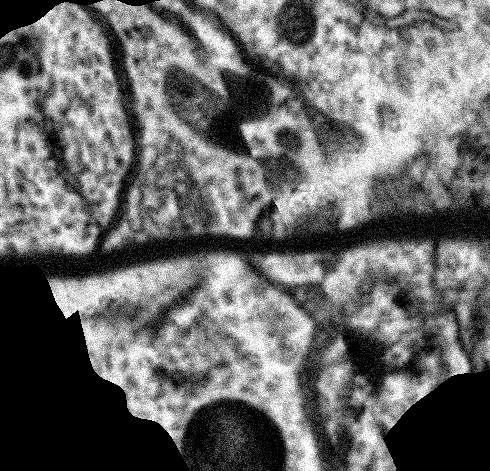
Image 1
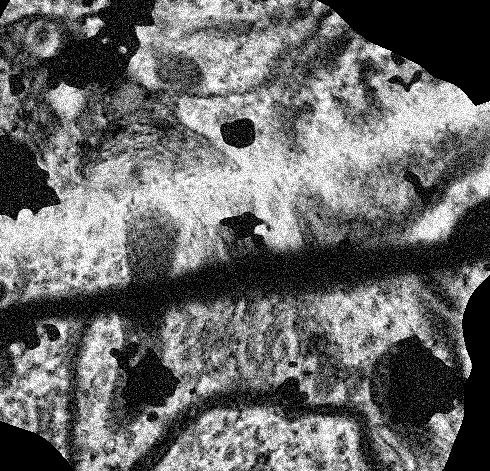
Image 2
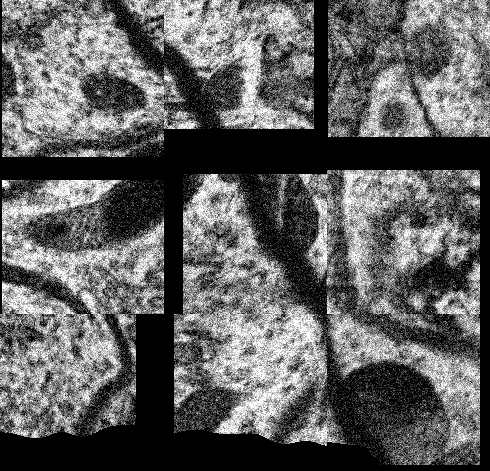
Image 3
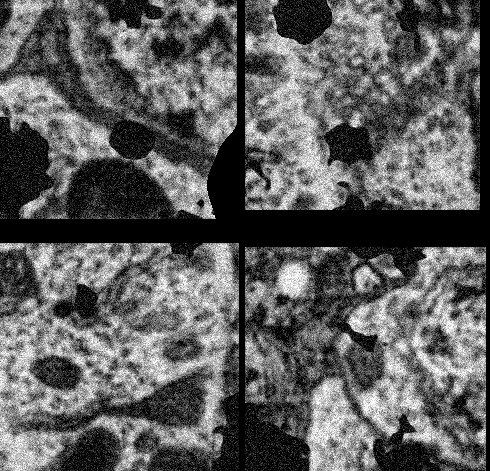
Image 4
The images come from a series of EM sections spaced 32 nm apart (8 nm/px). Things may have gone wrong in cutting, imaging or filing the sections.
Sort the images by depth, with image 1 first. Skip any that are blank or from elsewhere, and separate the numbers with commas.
1, 3, 2, 4

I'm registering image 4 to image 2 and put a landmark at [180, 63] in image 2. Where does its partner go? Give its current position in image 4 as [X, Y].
[371, 365]

